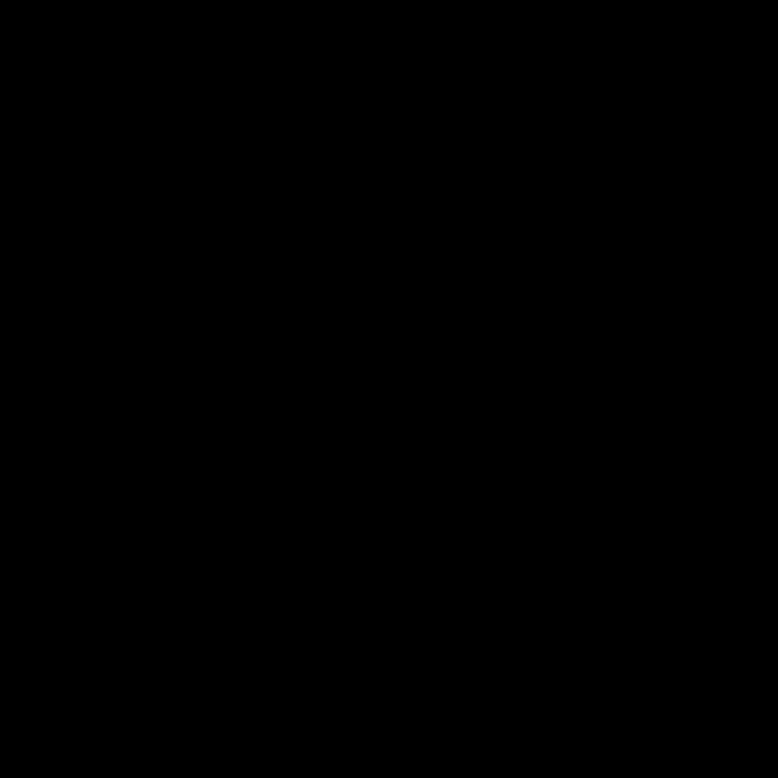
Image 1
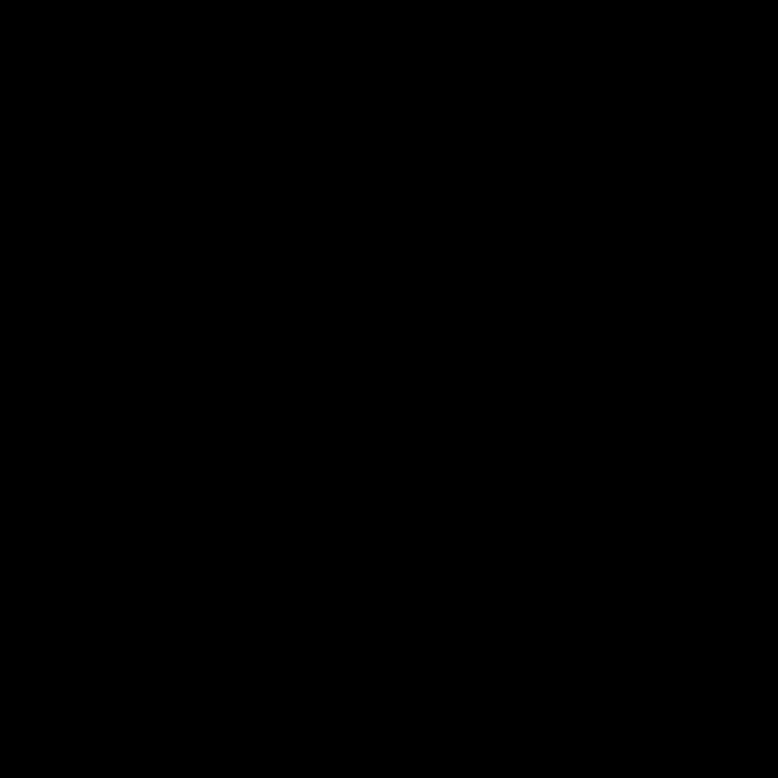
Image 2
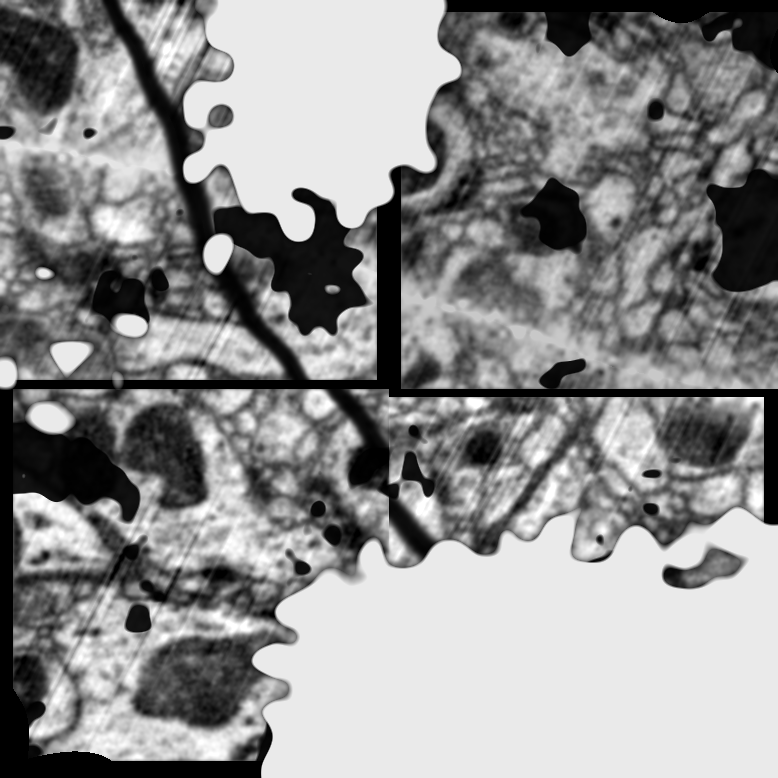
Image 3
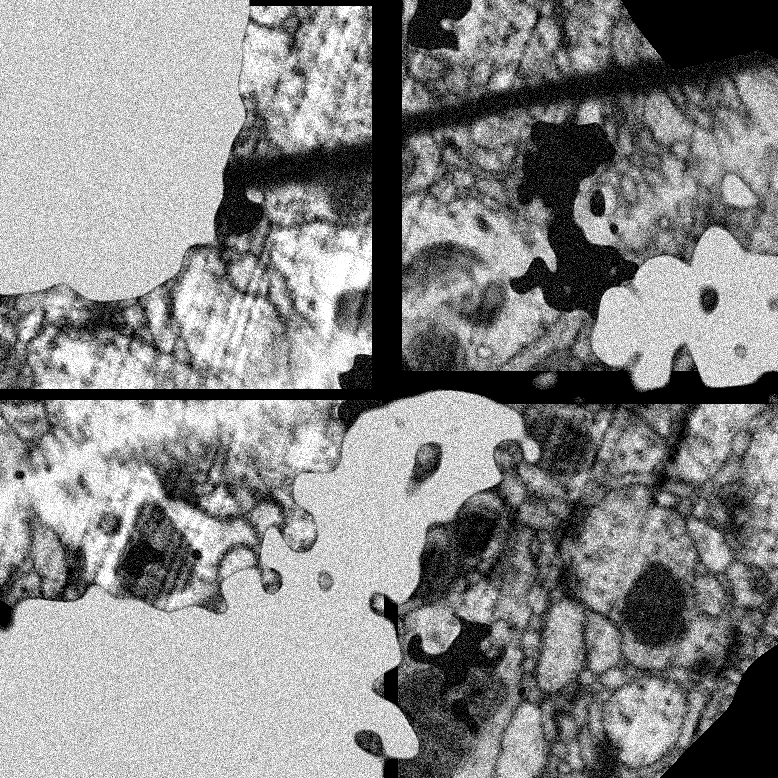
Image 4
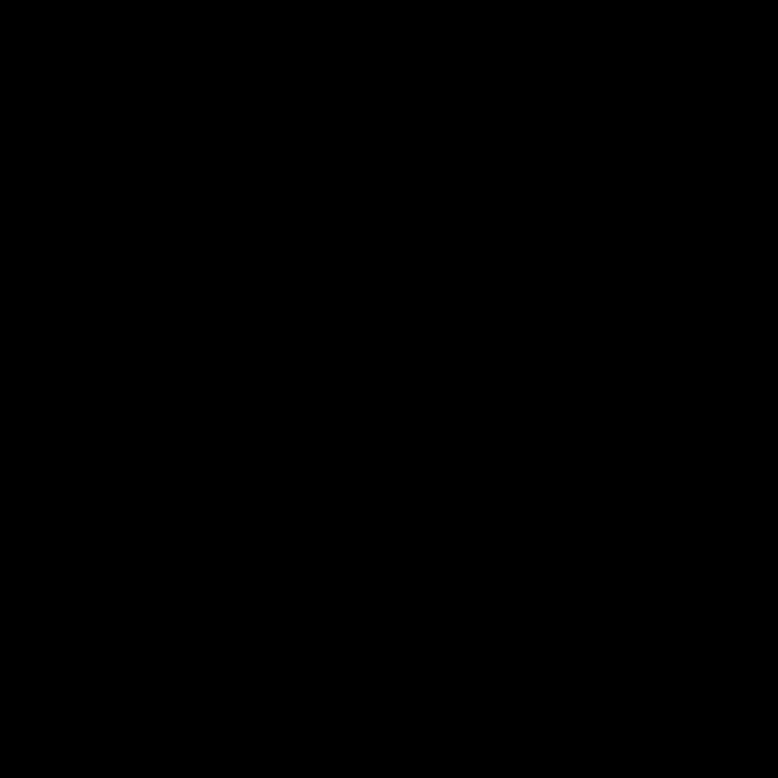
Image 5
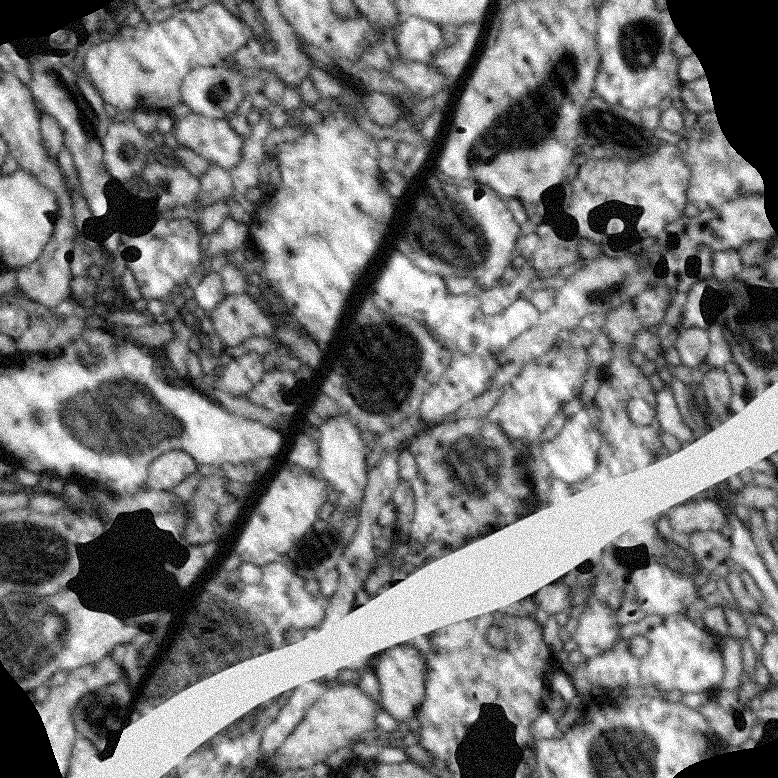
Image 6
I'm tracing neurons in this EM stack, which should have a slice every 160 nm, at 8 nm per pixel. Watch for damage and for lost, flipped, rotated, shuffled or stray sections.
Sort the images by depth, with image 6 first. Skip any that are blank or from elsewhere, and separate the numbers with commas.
6, 4, 3

